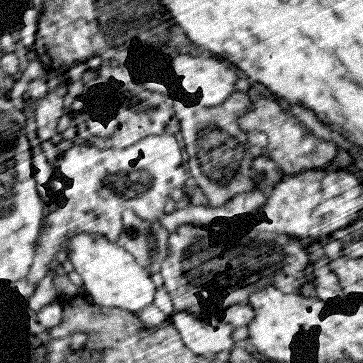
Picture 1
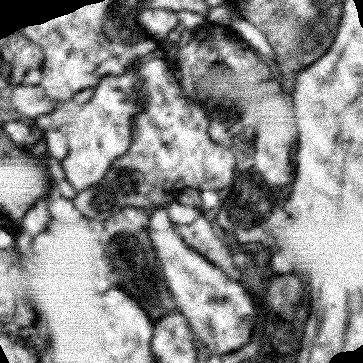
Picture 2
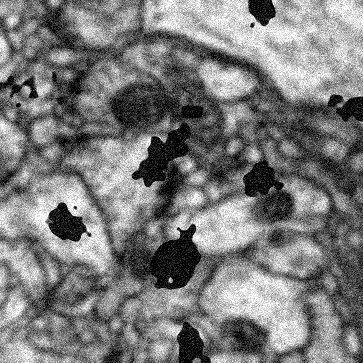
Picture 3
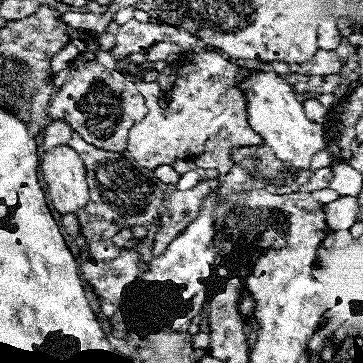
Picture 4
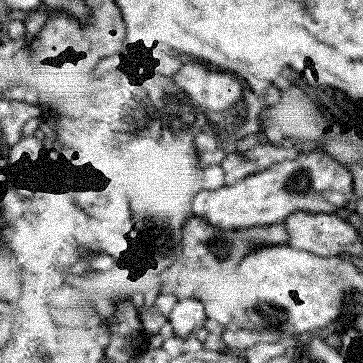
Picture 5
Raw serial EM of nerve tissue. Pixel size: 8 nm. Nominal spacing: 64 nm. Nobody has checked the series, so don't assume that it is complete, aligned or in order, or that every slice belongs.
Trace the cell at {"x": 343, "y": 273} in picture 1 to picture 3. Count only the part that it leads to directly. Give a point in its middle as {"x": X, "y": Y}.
{"x": 292, "y": 254}

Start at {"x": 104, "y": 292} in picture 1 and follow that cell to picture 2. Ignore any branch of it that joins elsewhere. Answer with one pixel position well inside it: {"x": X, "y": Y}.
{"x": 101, "y": 132}

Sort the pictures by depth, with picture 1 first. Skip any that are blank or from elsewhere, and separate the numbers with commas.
1, 4, 2, 5, 3

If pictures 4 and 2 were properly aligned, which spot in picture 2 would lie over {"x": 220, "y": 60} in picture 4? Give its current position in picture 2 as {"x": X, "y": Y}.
{"x": 139, "y": 75}

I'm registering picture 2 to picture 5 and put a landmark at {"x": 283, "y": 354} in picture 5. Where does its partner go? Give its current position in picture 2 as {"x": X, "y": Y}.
{"x": 50, "y": 352}

